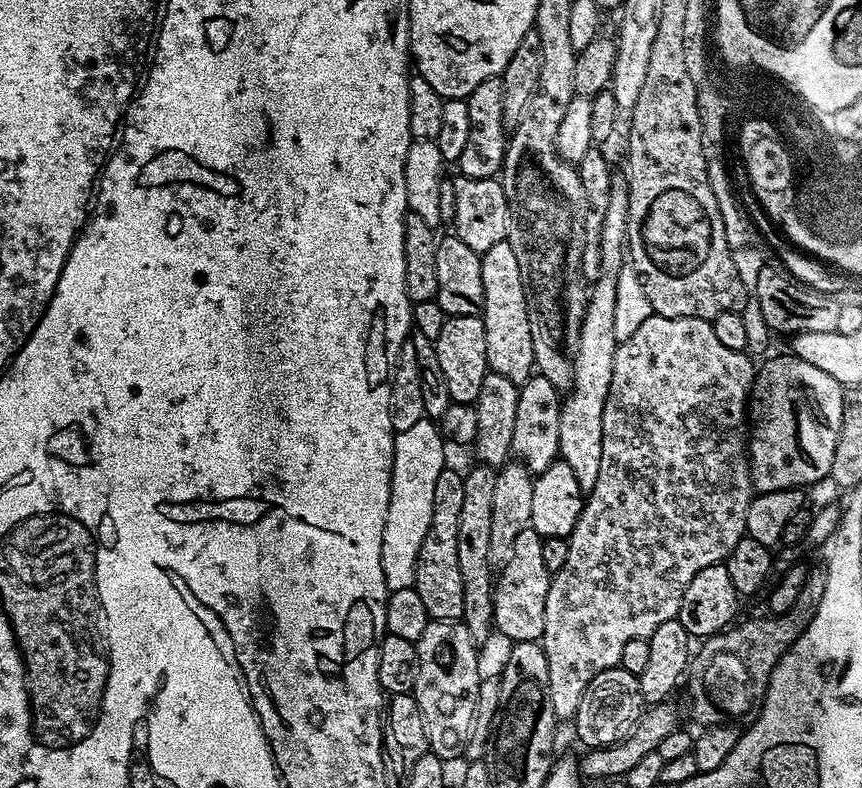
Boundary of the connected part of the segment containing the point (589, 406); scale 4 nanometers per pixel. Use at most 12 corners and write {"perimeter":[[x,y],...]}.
{"perimeter":[[628,186],[606,193],[600,268],[560,405],[559,459],[598,486]]}

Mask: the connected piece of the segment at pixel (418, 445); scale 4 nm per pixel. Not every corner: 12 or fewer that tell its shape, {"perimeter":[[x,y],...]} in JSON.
{"perimeter":[[425,418],[395,433],[382,530],[389,593],[416,583],[446,441]]}

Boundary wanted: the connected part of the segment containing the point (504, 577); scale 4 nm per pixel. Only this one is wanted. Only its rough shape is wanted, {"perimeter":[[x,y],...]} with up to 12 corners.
{"perimeter":[[529,526],[494,584],[494,628],[508,642],[544,635],[550,574]]}

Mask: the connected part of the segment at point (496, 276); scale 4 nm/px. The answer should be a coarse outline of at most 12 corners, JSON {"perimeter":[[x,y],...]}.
{"perimeter":[[508,239],[480,257],[486,358],[523,382],[536,359]]}

